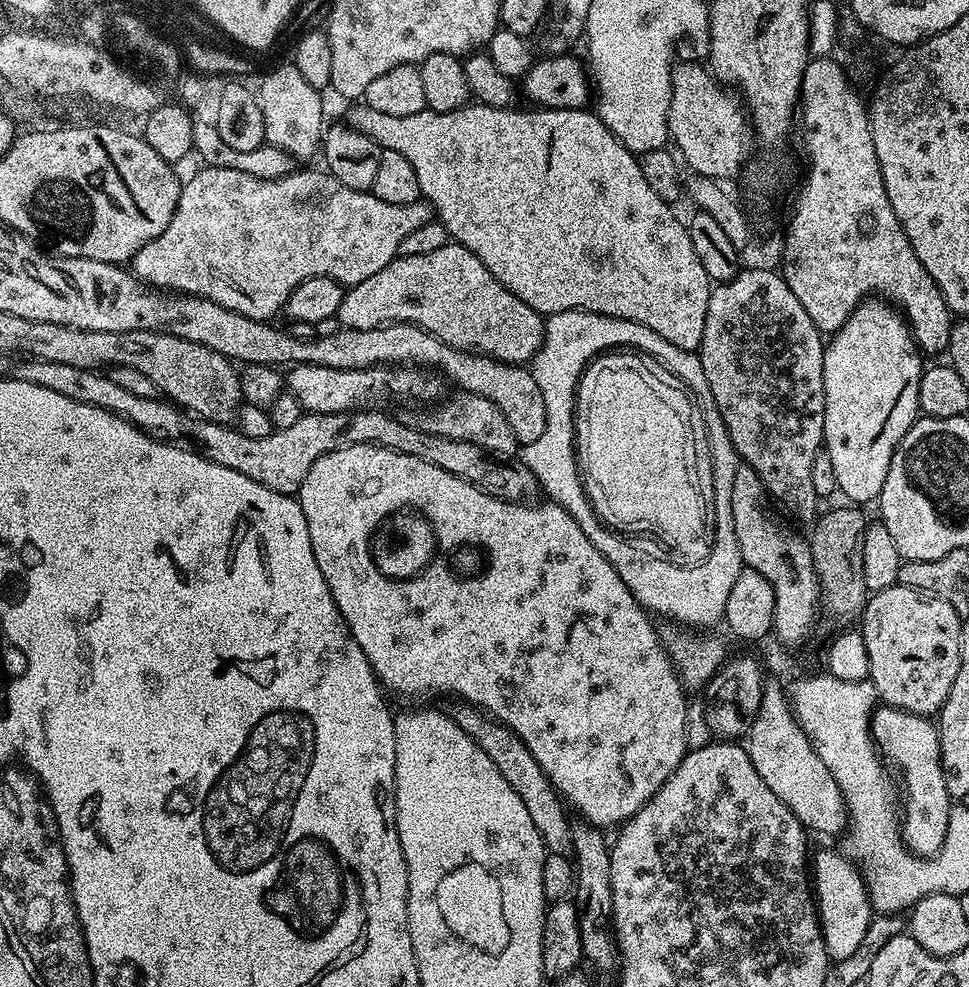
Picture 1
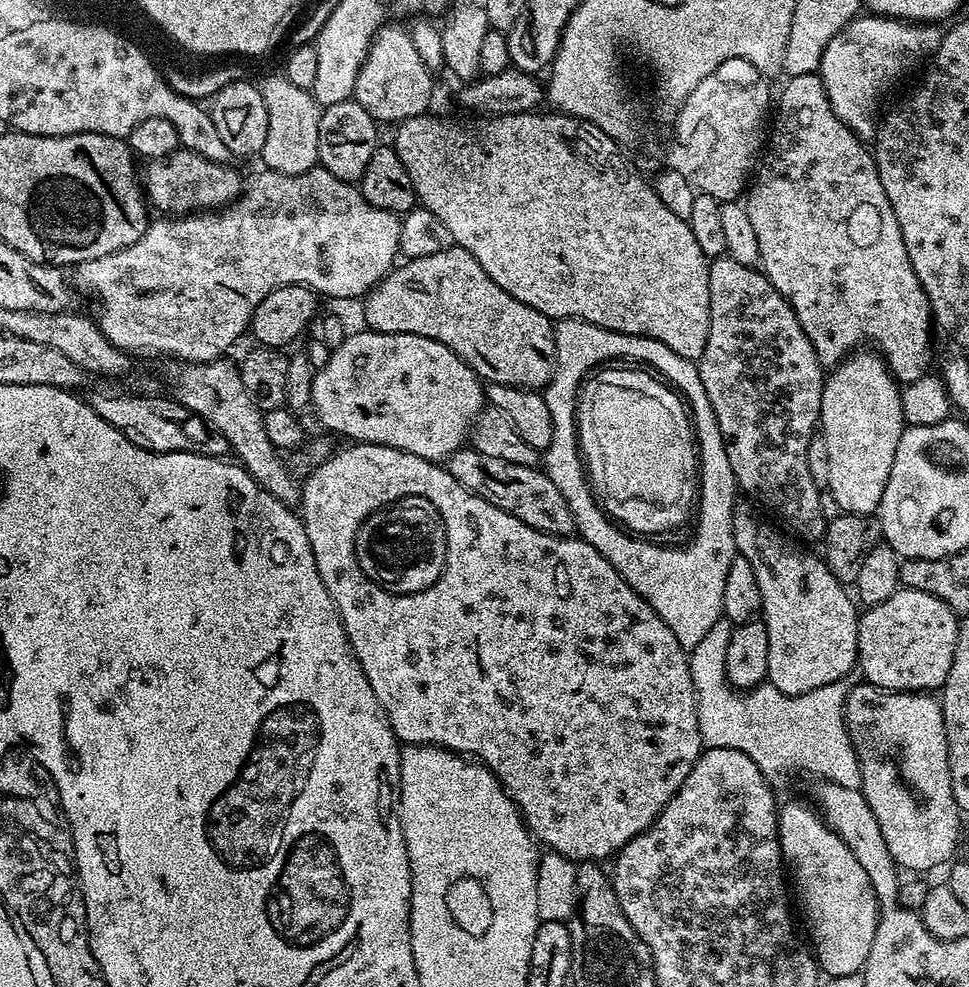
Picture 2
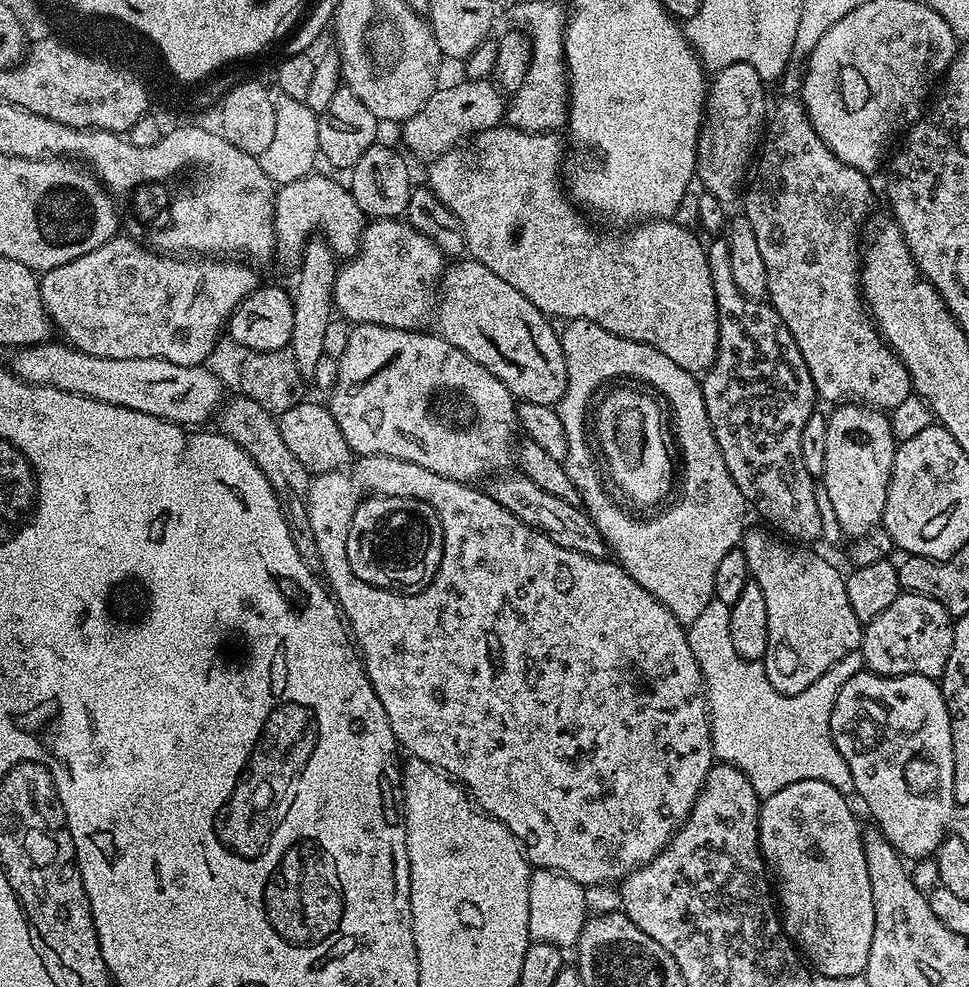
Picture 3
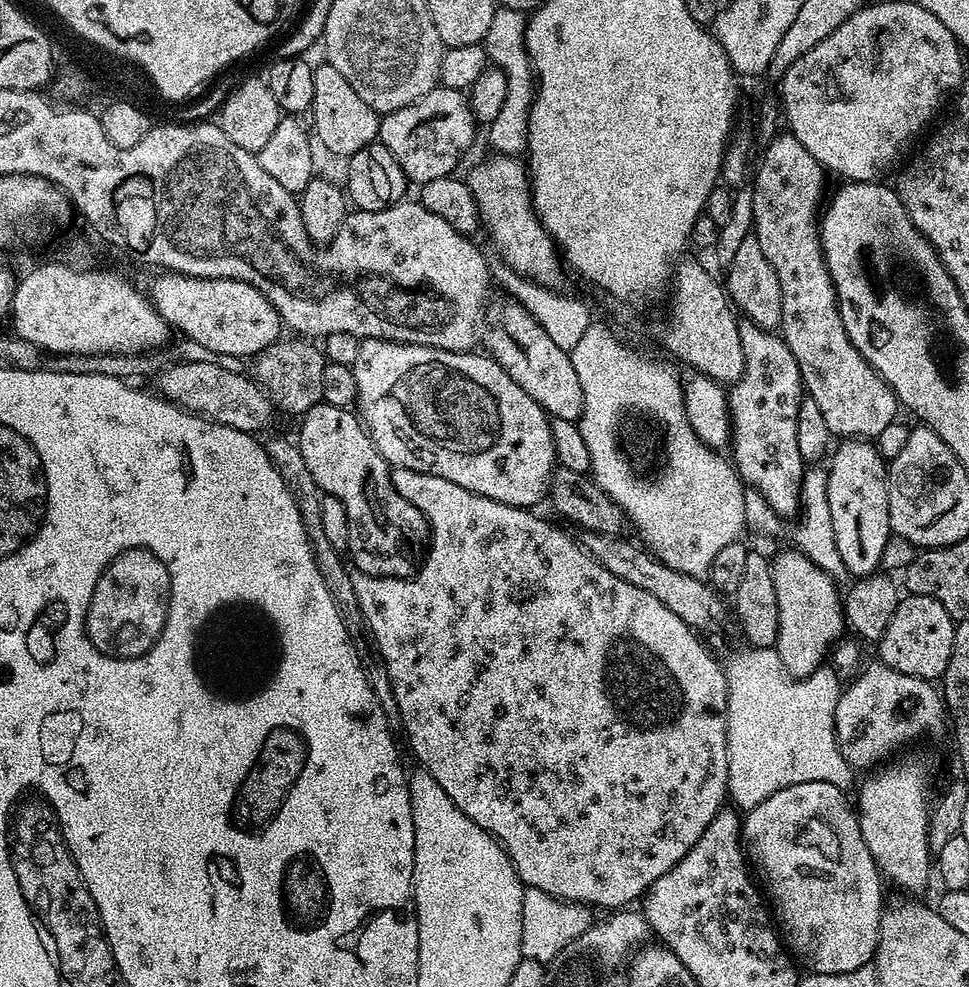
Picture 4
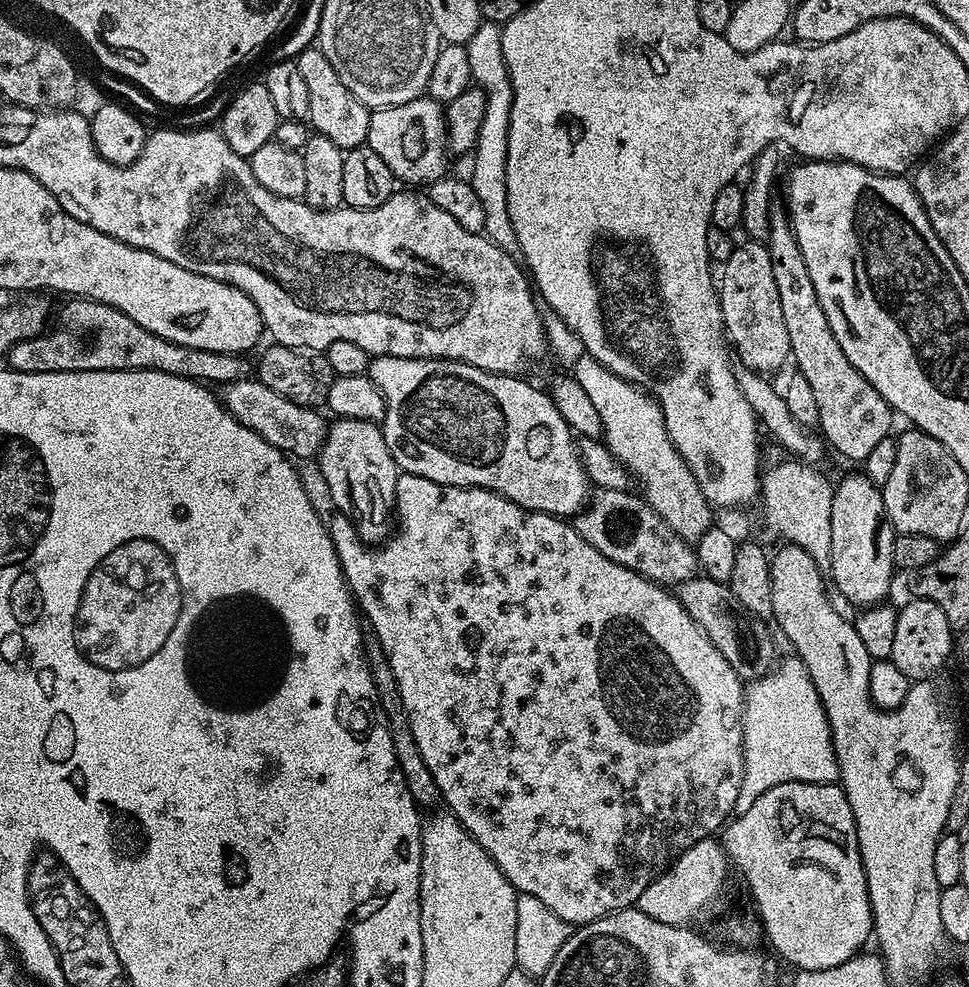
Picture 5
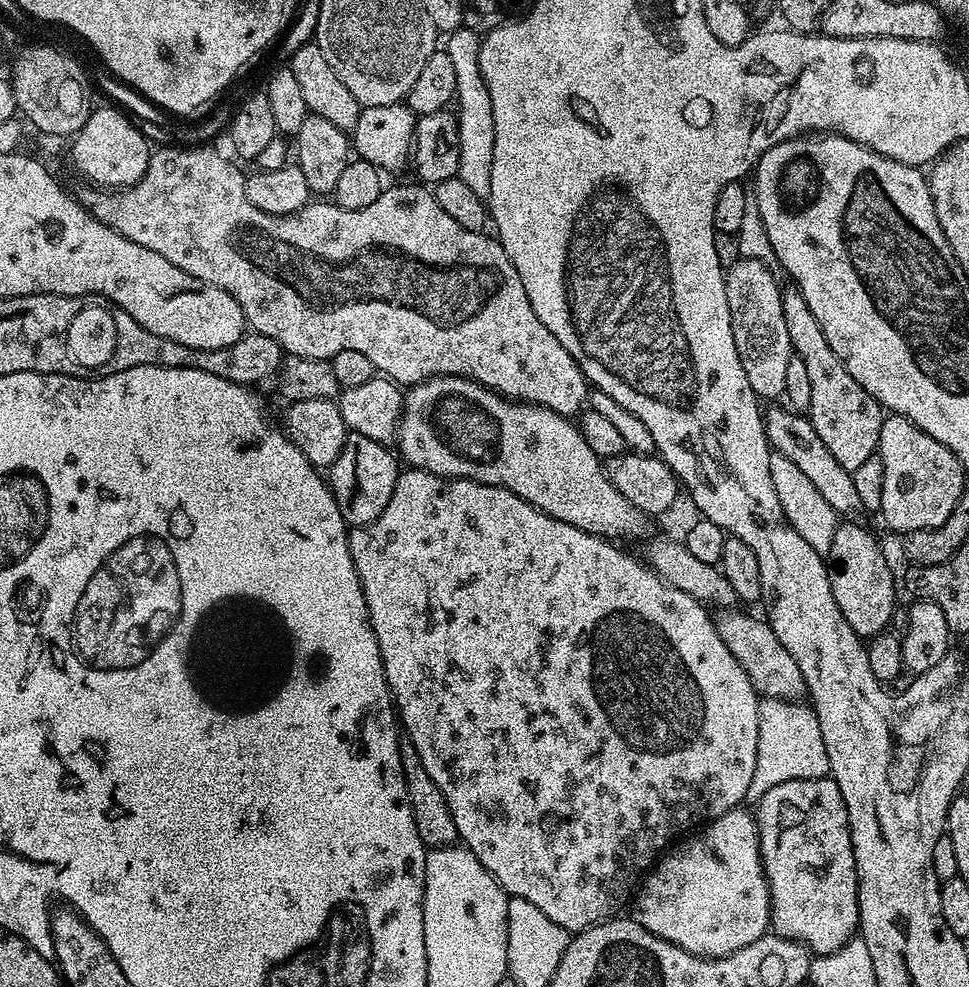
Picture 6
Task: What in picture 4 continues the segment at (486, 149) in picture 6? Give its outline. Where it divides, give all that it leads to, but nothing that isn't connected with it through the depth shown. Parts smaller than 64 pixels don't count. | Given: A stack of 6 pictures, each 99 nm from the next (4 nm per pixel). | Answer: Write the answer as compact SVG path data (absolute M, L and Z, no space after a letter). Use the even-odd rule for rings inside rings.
M500 6L482 41L489 61L506 74L506 102L503 103L498 118L494 118L494 122L486 128L488 140L492 143L491 151L501 156L517 157L525 151L528 143L528 115L532 109L534 73L532 64L528 61L528 48L524 45L525 27L525 13Z

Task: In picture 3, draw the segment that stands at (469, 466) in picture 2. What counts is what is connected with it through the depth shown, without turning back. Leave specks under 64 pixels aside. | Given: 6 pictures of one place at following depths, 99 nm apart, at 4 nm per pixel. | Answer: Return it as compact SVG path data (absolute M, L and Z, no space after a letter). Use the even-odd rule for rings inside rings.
M519 470L501 471L493 475L488 482L489 484L486 485L488 496L494 498L498 506L510 510L514 518L521 520L528 528L543 532L546 538L550 538L550 542L566 550L574 550L578 554L586 554L590 558L599 560L609 555L608 543L602 538L598 526L594 526L594 522L580 504L562 502L562 498L542 490L542 486L530 482L530 478L526 478Z

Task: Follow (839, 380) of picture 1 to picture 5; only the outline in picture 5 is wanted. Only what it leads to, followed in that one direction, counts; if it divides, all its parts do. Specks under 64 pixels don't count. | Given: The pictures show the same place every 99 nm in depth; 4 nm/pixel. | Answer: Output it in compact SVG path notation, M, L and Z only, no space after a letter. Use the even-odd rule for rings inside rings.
M857 474L848 476L841 484L835 485L830 506L830 580L836 583L835 591L845 596L853 606L871 606L879 604L892 588L894 573L894 542L897 533L888 521L888 511L884 505L884 493L867 476Z

